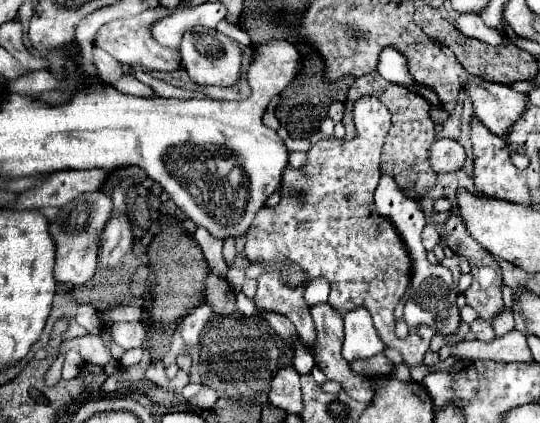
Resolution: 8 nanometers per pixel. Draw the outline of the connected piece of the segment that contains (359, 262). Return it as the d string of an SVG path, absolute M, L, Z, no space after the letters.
M359 98L353 108L353 120L359 132L357 138L351 142L337 138L319 140L307 152L307 164L303 168L285 170L285 186L301 190L301 196L285 190L279 206L257 212L245 242L245 256L251 262L267 264L267 272L257 280L255 302L269 312L287 316L295 324L299 338L307 346L313 346L315 330L303 300L303 290L289 288L277 278L277 262L293 260L305 270L309 280L315 276L329 278L329 304L335 306L337 312L345 314L359 306L367 308L381 340L389 348L399 350L409 366L419 366L436 330L423 325L415 334L400 340L393 332L391 310L385 310L385 302L401 300L401 286L407 286L411 276L407 248L393 230L393 224L377 216L373 206L373 190L381 176L381 146L389 130L389 112L377 98Z

